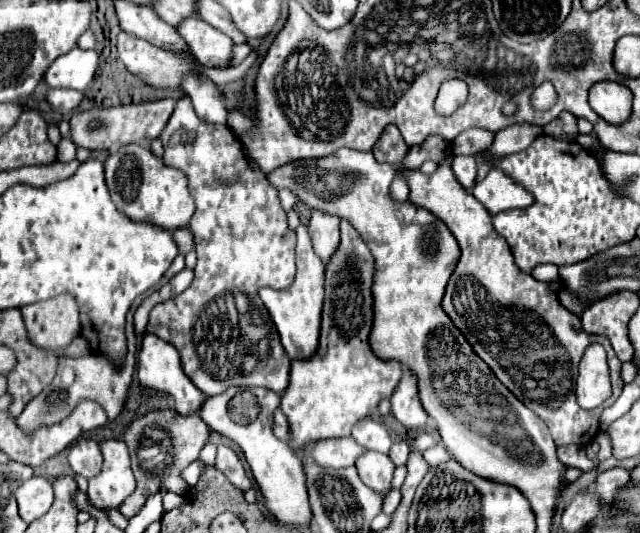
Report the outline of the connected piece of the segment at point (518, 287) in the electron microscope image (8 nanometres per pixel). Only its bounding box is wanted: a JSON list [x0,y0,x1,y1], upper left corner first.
[398,157,624,447]

